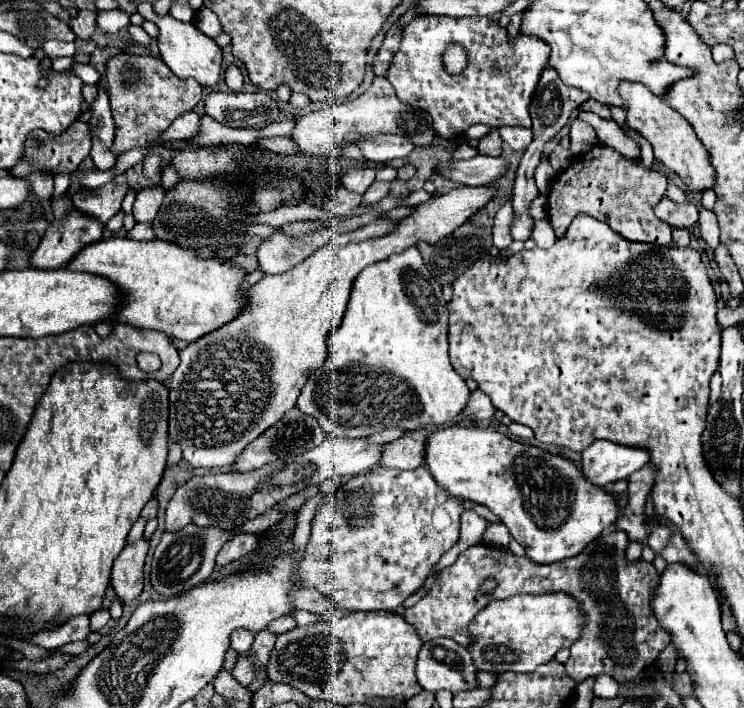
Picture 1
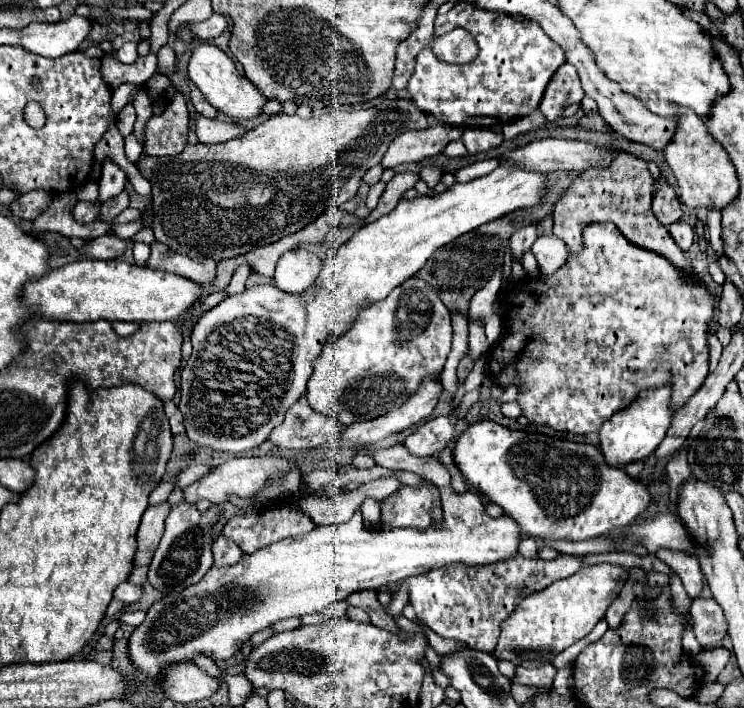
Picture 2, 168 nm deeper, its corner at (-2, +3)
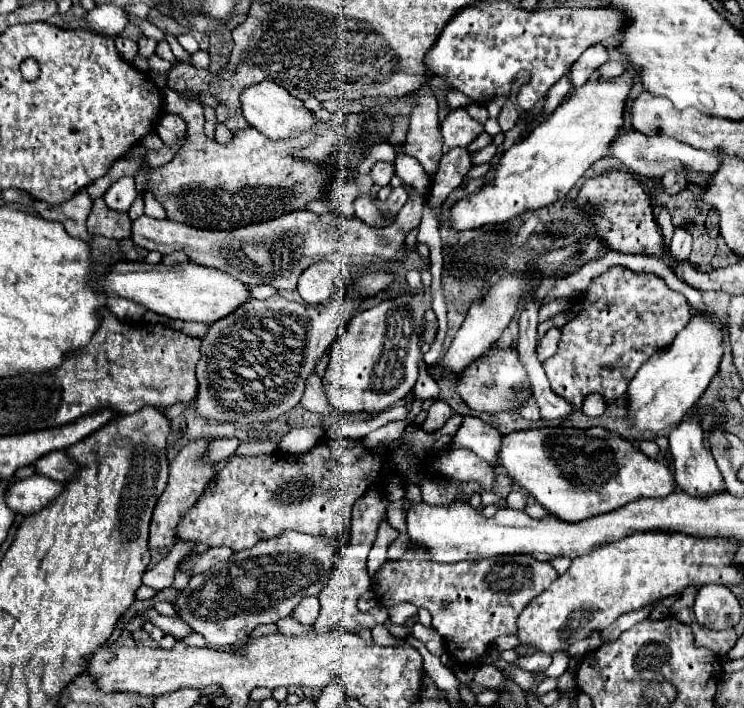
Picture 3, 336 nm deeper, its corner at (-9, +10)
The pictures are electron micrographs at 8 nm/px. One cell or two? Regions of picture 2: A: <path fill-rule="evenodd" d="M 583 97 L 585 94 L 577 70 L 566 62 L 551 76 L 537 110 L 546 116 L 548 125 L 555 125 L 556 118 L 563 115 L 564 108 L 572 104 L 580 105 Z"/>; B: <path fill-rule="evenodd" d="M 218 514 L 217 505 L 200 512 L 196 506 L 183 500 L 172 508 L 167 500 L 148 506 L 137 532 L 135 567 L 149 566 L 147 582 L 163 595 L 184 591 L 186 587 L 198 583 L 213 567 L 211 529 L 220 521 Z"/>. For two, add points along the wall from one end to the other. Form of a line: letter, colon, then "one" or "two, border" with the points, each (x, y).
A: one
B: two, border (171, 508), (165, 518), (161, 539), (150, 559), (149, 565)

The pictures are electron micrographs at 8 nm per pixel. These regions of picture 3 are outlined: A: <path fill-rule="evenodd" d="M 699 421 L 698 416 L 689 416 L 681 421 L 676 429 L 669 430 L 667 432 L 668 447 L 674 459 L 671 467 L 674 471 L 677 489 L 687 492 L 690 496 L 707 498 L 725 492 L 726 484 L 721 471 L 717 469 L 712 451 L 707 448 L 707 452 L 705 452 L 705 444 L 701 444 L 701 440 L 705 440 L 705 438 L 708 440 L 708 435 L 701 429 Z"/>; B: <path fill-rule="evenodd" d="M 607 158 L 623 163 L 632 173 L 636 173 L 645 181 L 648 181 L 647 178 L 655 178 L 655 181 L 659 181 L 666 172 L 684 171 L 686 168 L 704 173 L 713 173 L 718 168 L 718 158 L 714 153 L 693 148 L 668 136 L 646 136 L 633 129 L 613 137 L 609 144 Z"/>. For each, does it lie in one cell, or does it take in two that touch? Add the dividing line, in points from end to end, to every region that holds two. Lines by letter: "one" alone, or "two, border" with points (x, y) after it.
A: one
B: one

